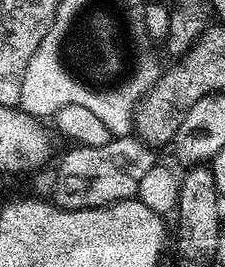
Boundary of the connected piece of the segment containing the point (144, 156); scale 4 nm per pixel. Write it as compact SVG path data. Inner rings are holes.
M114 136L106 144L98 148L73 145L60 158L60 163L54 166L56 179L52 185L51 201L64 210L89 210L99 206L108 206L112 202L124 202L135 198L138 188L149 181L148 173L152 170L156 158L153 151L145 142L135 136Z

